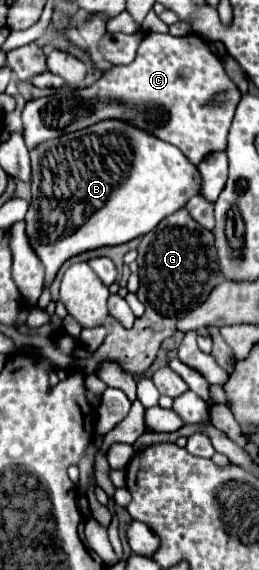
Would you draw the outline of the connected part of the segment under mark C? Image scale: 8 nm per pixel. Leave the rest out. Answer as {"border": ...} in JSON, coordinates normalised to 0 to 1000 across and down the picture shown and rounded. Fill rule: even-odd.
{"border":[[[575,60],[537,81],[521,109],[506,109],[498,116],[436,116],[405,123],[398,133],[336,154],[251,158],[181,172],[143,172],[104,179],[89,193],[97,253],[120,263],[189,242],[220,242],[243,235],[344,225],[344,218],[375,218],[382,211],[452,207],[490,218],[521,218],[560,232],[583,232],[598,242],[629,249],[683,256],[737,288],[768,291],[768,284],[799,270],[830,270],[876,260],[876,232],[884,232],[907,189],[923,182],[923,172],[931,168],[923,168],[915,147],[876,133],[861,112],[807,88],[792,70],[776,70],[768,63],[676,67],[660,60]],[[830,165],[861,165],[861,179],[815,179]]]}

